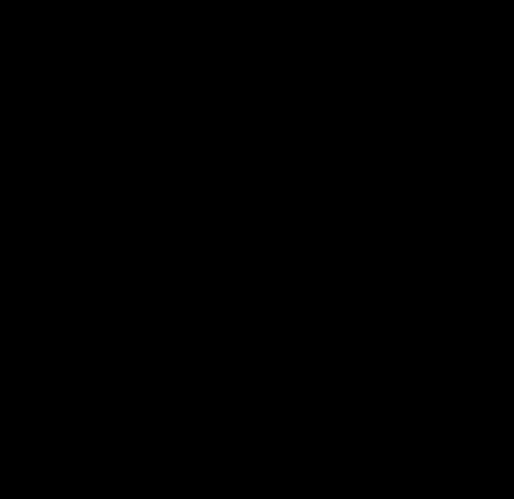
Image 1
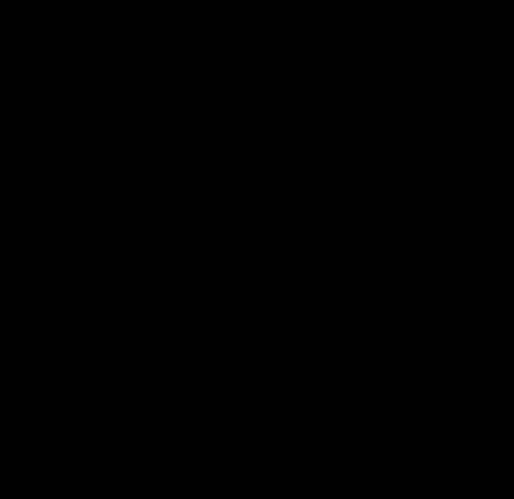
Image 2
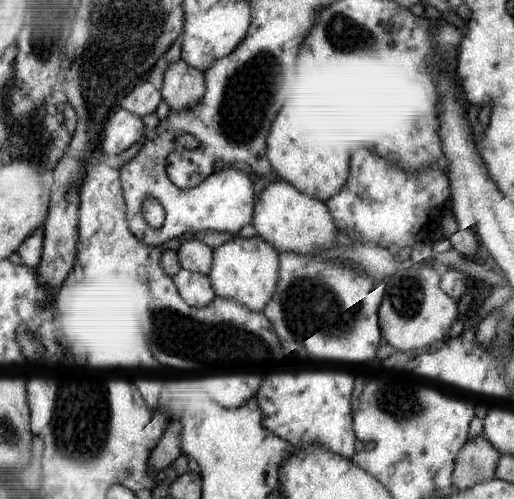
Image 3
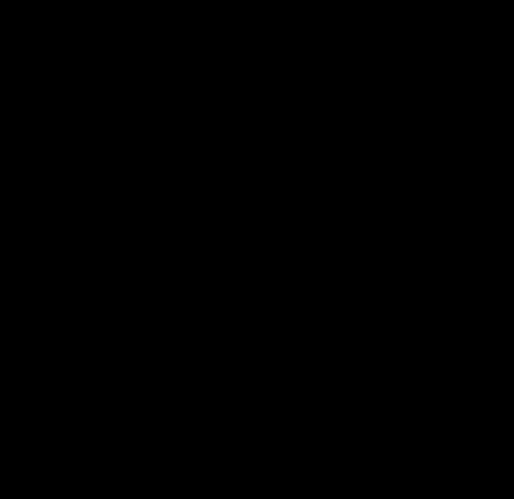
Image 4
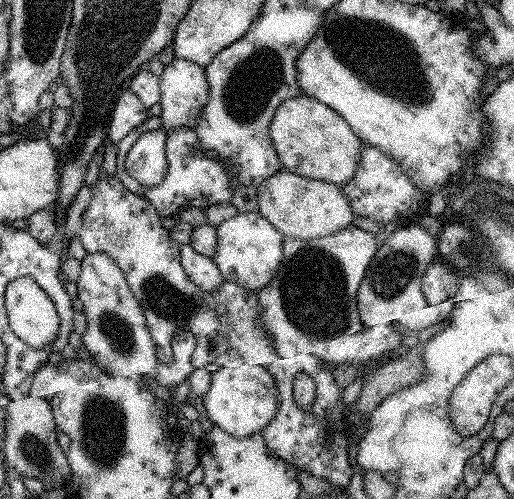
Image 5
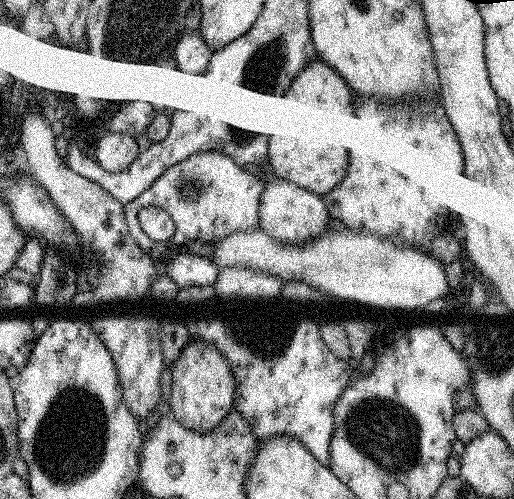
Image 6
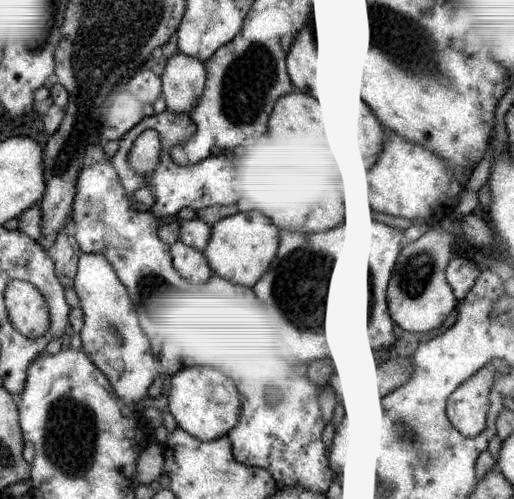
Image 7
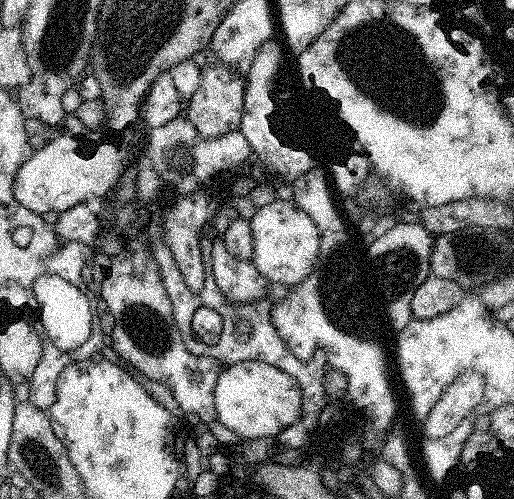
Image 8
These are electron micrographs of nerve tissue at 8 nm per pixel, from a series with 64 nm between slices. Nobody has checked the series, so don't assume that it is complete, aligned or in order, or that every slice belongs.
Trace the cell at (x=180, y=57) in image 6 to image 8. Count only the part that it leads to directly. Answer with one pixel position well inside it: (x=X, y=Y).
(x=216, y=109)

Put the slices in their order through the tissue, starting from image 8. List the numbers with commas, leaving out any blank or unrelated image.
8, 5, 7, 3, 6

